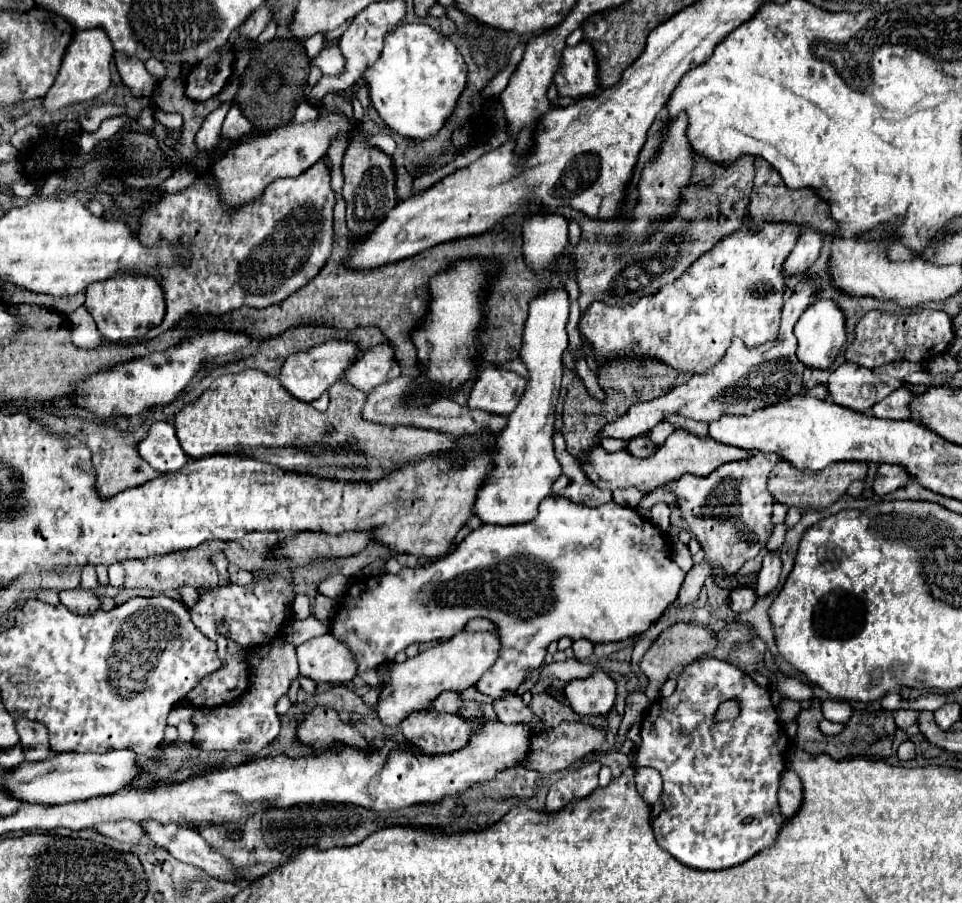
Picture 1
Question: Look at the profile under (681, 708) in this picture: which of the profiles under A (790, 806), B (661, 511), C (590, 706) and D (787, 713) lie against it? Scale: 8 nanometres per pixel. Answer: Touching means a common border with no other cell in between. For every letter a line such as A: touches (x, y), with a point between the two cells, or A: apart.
A: touches (776, 795)
B: apart
C: apart
D: touches (778, 718)

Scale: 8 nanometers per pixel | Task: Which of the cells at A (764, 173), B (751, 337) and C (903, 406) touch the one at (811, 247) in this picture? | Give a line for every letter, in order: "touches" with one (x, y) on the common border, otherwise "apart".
A: touches (815, 229)
B: touches (789, 253)
C: apart

